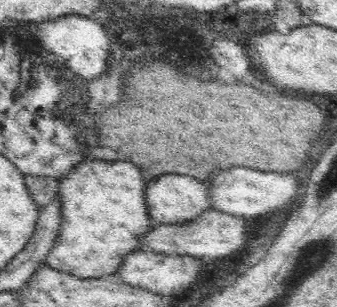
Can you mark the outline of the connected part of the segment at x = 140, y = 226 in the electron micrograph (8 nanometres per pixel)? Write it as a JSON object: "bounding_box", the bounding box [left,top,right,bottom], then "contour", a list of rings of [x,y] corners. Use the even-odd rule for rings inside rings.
{"bounding_box":[47,157,151,279],"contour":[[[92,157],[83,159],[75,165],[66,177],[58,179],[58,201],[61,205],[61,228],[51,251],[47,265],[81,279],[111,279],[121,266],[124,256],[137,250],[143,250],[140,236],[150,229],[151,222],[146,205],[146,181],[141,170],[132,162],[123,159],[106,161]]]}

